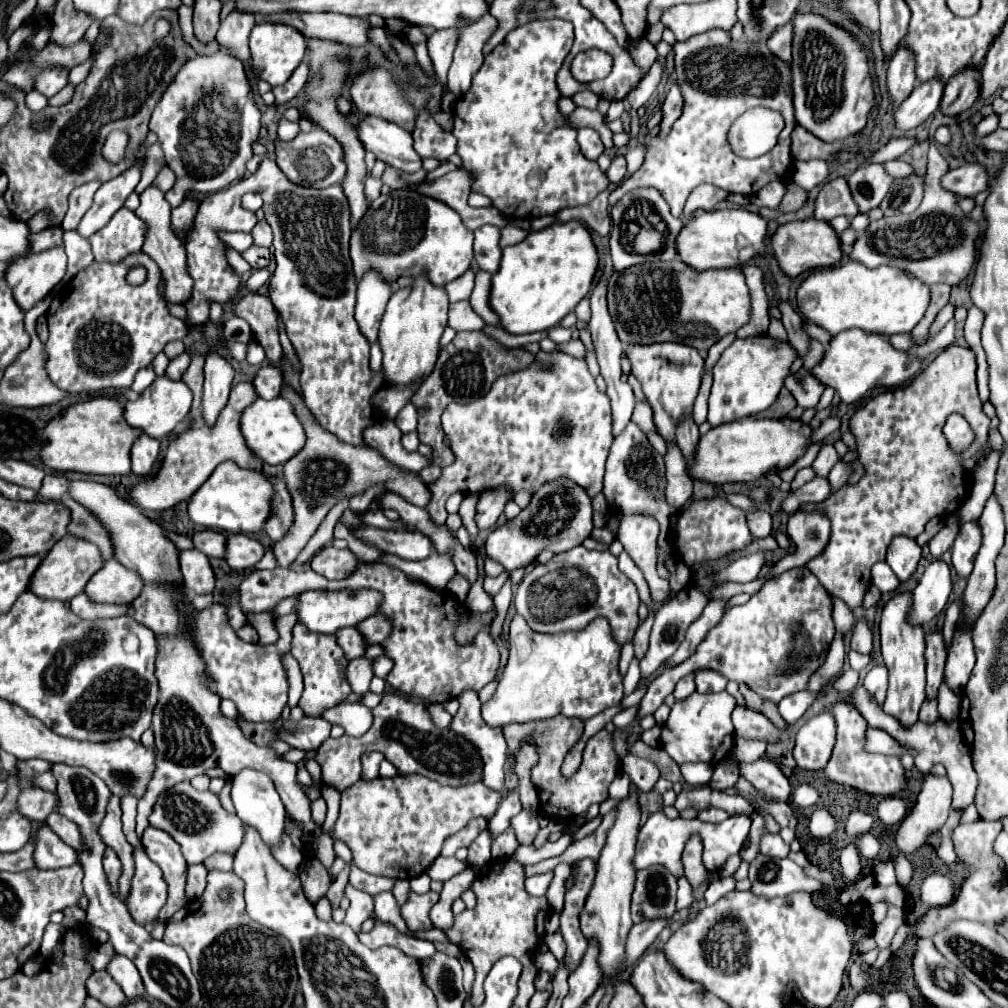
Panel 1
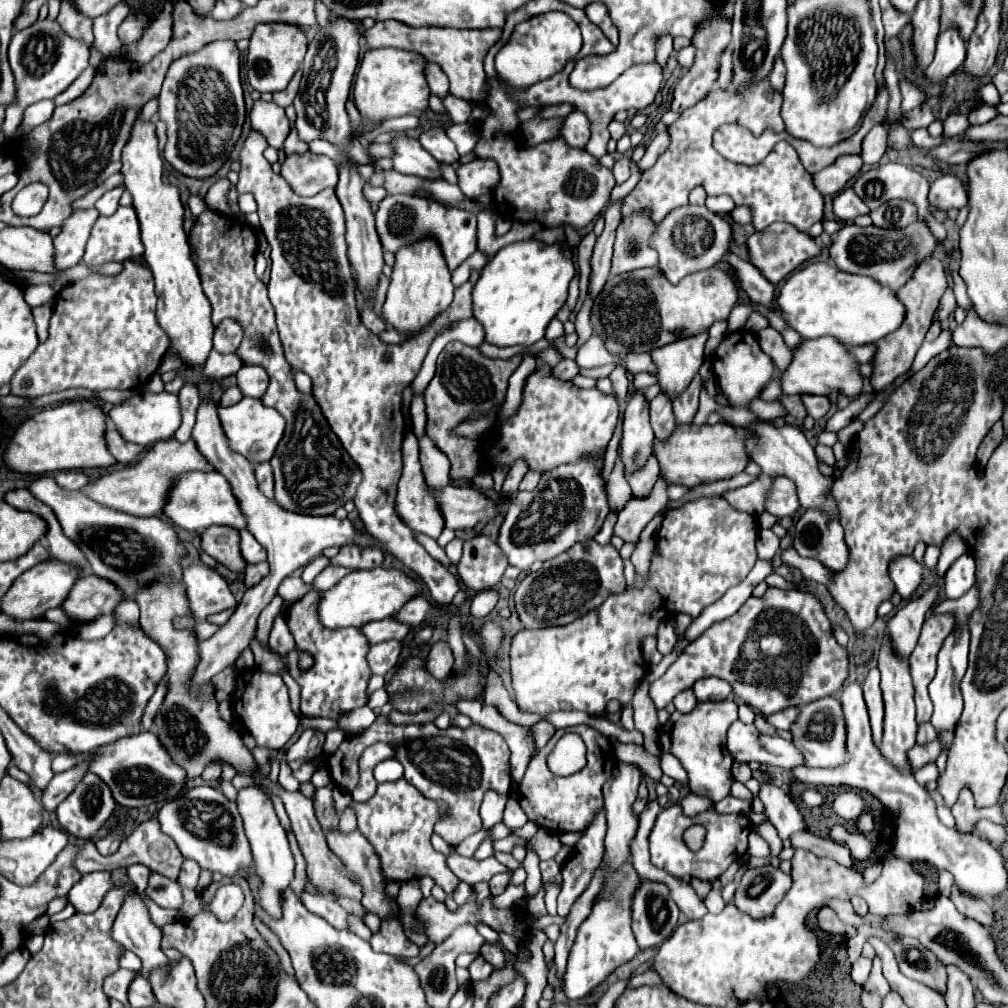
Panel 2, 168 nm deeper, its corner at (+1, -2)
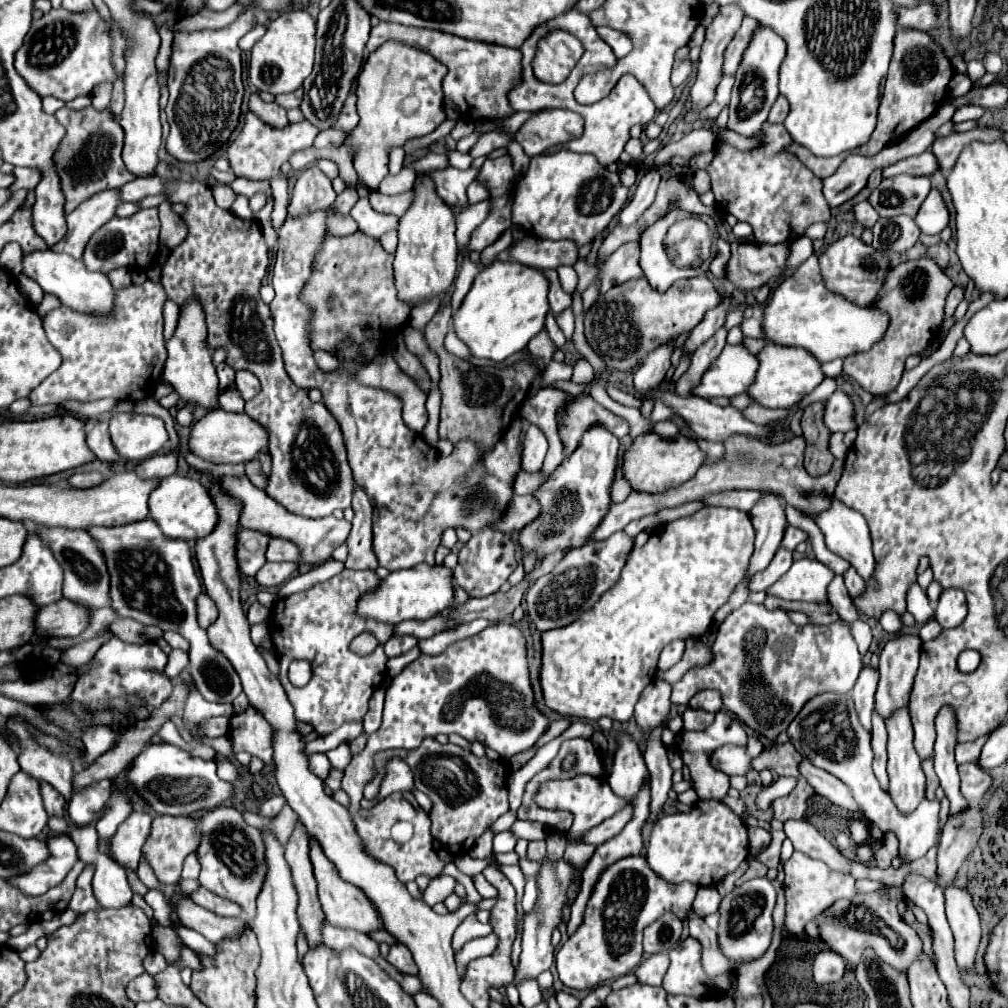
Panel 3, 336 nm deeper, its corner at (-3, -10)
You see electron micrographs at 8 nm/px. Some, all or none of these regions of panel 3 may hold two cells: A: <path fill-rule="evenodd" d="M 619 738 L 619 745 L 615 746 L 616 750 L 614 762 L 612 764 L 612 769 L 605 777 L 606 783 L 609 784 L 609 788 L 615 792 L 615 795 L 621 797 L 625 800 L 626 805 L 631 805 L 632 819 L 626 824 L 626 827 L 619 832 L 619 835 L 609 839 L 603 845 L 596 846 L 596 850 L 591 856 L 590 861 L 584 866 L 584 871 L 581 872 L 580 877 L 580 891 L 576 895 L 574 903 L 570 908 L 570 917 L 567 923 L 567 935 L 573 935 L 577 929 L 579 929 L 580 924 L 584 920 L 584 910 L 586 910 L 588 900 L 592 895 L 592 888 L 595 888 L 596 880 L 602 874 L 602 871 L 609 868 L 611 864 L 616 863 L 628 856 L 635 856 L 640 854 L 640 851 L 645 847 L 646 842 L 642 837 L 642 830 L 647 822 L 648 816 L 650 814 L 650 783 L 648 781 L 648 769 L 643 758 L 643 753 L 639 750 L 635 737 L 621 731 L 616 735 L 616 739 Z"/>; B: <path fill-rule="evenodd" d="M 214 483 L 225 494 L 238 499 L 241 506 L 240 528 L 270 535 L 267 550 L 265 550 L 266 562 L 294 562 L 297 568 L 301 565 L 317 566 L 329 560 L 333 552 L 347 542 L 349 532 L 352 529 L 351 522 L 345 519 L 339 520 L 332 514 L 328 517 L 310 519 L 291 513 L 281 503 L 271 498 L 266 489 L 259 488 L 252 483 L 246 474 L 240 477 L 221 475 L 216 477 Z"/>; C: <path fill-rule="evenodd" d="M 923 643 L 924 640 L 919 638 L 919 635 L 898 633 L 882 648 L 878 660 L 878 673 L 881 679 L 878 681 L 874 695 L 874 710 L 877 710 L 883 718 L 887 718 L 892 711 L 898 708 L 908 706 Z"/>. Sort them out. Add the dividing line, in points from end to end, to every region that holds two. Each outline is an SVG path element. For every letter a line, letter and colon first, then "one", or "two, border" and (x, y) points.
A: two, border (647, 775), (642, 782), (642, 786), (631, 800), (631, 804)
B: two, border (270, 538), (284, 538), (292, 542), (298, 551), (295, 561)
C: one

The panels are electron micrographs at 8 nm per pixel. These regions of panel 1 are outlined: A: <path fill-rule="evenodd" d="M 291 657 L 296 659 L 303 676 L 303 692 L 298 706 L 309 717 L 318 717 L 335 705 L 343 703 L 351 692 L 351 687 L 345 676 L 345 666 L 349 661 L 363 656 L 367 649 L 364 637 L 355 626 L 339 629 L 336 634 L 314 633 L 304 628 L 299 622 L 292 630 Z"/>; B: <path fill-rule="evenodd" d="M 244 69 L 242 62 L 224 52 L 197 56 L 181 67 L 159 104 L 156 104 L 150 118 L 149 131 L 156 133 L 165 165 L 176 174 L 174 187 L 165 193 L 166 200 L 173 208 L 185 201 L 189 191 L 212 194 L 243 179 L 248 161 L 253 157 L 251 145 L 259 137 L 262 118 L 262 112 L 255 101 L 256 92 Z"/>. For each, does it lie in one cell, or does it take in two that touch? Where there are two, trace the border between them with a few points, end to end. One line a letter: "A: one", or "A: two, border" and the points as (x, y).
A: two, border (335, 634), (337, 645), (348, 662)
B: one

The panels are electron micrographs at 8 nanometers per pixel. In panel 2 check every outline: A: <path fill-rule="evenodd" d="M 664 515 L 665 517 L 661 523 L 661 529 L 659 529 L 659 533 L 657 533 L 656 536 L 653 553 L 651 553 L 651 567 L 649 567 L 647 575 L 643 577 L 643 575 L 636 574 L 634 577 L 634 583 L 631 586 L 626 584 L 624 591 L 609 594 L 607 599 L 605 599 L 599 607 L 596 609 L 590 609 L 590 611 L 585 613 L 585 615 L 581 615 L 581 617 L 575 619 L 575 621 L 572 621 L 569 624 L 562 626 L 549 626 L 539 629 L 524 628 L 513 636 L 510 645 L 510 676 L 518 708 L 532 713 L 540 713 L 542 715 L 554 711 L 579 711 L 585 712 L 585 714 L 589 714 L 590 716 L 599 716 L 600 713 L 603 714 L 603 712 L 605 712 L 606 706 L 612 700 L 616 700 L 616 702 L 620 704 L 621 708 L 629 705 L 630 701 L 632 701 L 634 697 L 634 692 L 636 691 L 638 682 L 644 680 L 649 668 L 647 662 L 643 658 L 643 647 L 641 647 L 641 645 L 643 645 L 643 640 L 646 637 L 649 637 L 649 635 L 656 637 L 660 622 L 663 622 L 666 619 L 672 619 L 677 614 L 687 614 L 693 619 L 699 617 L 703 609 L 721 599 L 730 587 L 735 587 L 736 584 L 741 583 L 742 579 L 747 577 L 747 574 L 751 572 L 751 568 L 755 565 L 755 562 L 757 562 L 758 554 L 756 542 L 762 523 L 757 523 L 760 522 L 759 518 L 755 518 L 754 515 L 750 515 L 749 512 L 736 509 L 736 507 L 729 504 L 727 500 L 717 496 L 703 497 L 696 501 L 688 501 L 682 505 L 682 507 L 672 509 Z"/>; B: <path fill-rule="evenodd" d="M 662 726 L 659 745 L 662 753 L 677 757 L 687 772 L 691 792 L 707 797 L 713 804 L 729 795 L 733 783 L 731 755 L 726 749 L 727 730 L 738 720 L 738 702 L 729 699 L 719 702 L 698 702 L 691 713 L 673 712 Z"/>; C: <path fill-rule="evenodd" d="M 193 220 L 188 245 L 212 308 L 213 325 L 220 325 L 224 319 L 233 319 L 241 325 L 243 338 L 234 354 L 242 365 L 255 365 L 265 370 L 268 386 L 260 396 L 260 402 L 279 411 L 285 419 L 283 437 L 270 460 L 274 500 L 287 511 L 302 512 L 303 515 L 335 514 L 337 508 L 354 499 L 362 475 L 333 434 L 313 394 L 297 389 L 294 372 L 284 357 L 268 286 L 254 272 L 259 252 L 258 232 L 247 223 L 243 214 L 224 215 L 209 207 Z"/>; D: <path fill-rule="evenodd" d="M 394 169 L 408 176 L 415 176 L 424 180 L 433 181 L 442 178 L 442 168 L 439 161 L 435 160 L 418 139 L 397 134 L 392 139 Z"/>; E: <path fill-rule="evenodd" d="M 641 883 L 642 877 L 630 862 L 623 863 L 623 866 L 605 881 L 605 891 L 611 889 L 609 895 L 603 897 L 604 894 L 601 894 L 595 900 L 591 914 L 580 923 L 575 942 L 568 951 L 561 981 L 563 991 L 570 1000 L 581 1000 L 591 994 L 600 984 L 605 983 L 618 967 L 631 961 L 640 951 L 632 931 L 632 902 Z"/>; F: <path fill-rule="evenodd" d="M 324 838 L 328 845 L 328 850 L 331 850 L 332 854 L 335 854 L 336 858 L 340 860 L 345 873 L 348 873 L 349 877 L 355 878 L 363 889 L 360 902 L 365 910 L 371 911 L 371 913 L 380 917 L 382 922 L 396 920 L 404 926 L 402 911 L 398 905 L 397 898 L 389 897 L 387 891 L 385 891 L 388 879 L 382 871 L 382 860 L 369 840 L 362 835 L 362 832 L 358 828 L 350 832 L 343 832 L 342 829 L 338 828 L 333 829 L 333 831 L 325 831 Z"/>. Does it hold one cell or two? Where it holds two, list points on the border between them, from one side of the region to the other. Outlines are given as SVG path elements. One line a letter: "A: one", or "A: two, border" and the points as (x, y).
A: one
B: one
C: one
D: one
E: one
F: one

